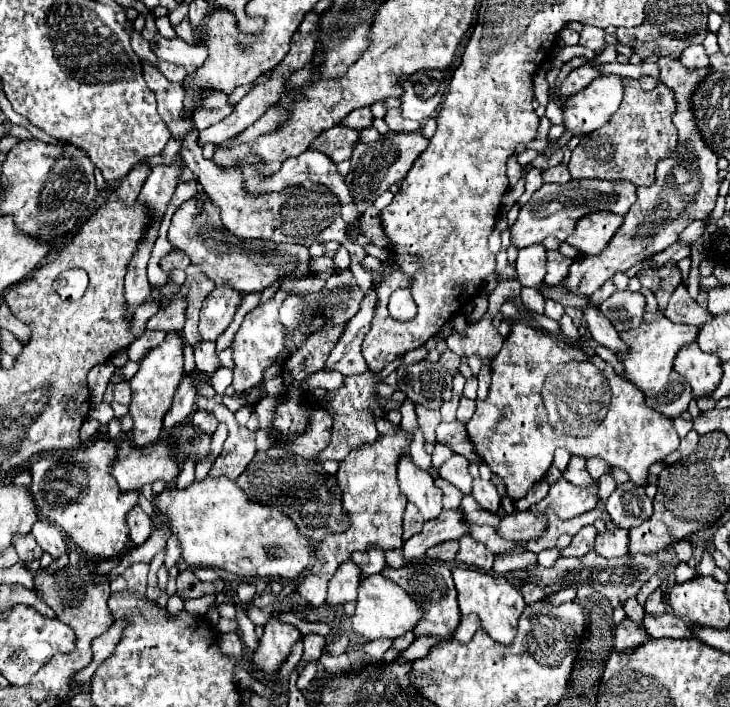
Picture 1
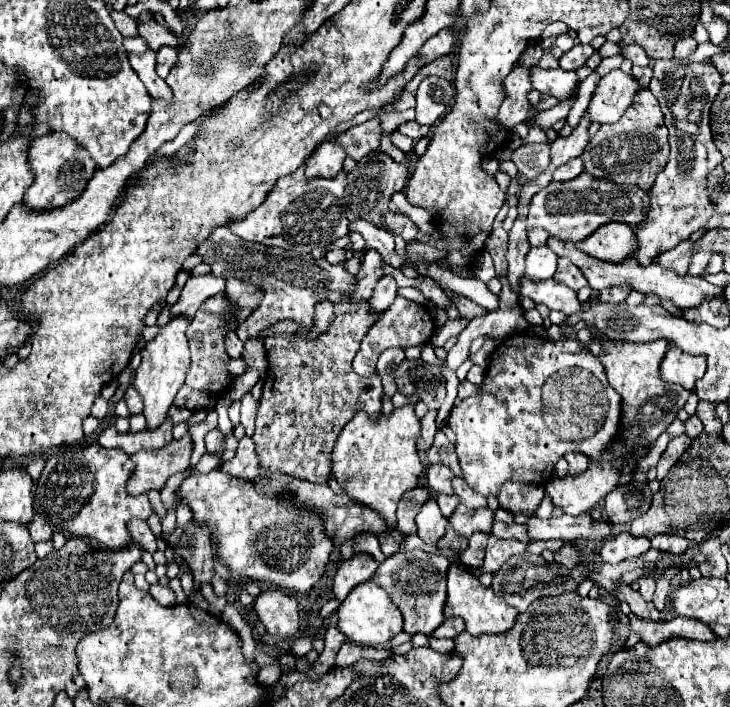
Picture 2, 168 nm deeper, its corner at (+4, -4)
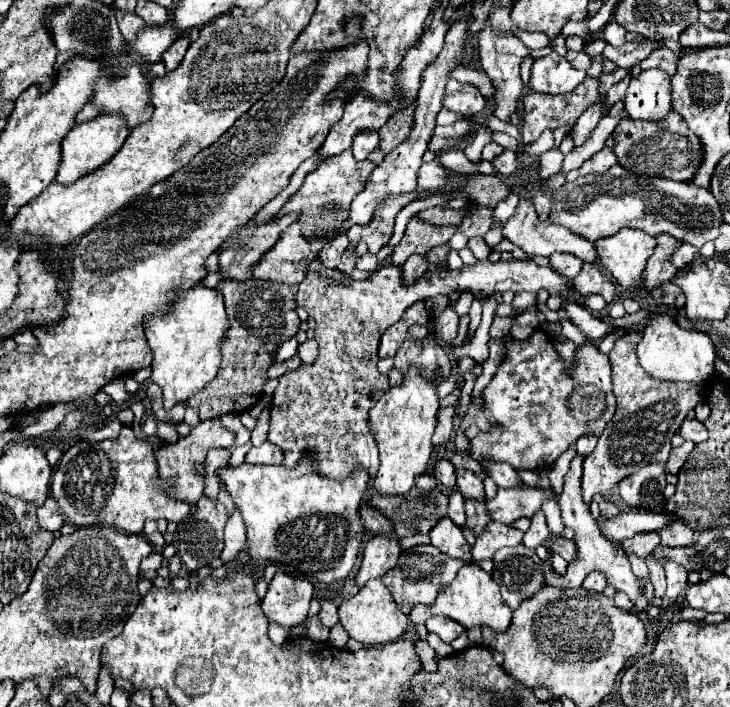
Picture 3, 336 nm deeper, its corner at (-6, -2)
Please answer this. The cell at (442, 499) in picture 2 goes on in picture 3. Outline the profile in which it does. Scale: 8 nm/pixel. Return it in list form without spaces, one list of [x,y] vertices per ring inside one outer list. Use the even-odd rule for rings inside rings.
[[[455,491],[451,495],[451,503],[449,503],[449,517],[459,525],[463,527],[465,525],[465,509],[463,509],[463,495],[459,495],[459,491]]]

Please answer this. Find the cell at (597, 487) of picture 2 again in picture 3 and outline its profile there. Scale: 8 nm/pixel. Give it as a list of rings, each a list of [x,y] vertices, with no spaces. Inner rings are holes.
[[[629,331],[619,337],[609,353],[613,393],[617,409],[605,431],[599,435],[599,443],[583,461],[583,499],[589,503],[595,493],[607,495],[623,477],[639,471],[649,463],[667,463],[671,451],[671,437],[687,417],[687,413],[703,399],[701,387],[695,383],[669,383],[653,379],[637,363],[639,331]]]

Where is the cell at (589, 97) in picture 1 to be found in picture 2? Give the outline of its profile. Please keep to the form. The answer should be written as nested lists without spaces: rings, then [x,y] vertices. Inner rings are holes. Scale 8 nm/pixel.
[[[621,69],[607,73],[597,83],[595,93],[589,101],[589,119],[599,125],[617,123],[625,109],[631,105],[633,93],[637,89],[641,89],[639,83],[631,75],[625,75]]]

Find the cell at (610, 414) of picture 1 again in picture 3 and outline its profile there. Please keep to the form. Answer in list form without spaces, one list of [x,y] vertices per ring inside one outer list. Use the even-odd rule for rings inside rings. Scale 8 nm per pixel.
[[[535,331],[523,341],[507,337],[505,349],[503,363],[483,391],[483,403],[503,427],[479,433],[471,441],[471,457],[475,461],[489,457],[497,463],[505,461],[515,469],[535,471],[553,465],[555,459],[569,445],[575,445],[581,435],[601,435],[615,414],[616,401],[611,388],[609,359],[593,341],[578,347],[567,373],[563,371],[563,359],[555,351],[547,333]]]

